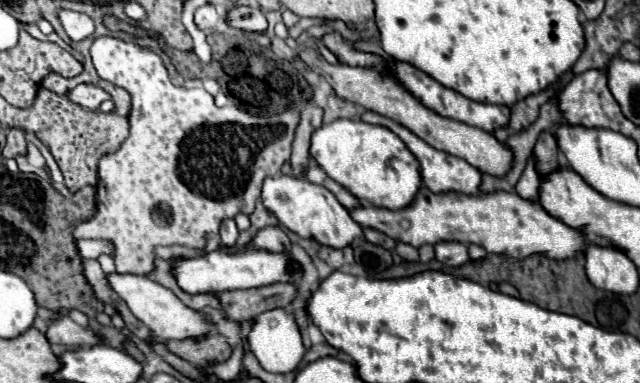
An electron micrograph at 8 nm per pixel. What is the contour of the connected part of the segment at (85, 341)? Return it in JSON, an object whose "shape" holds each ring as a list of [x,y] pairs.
{"shape":[[[62,316],[58,320],[48,322],[48,330],[46,330],[46,338],[50,340],[50,344],[64,344],[64,346],[94,346],[100,344],[100,338],[88,328],[78,326],[76,322],[72,322],[68,316]]]}

